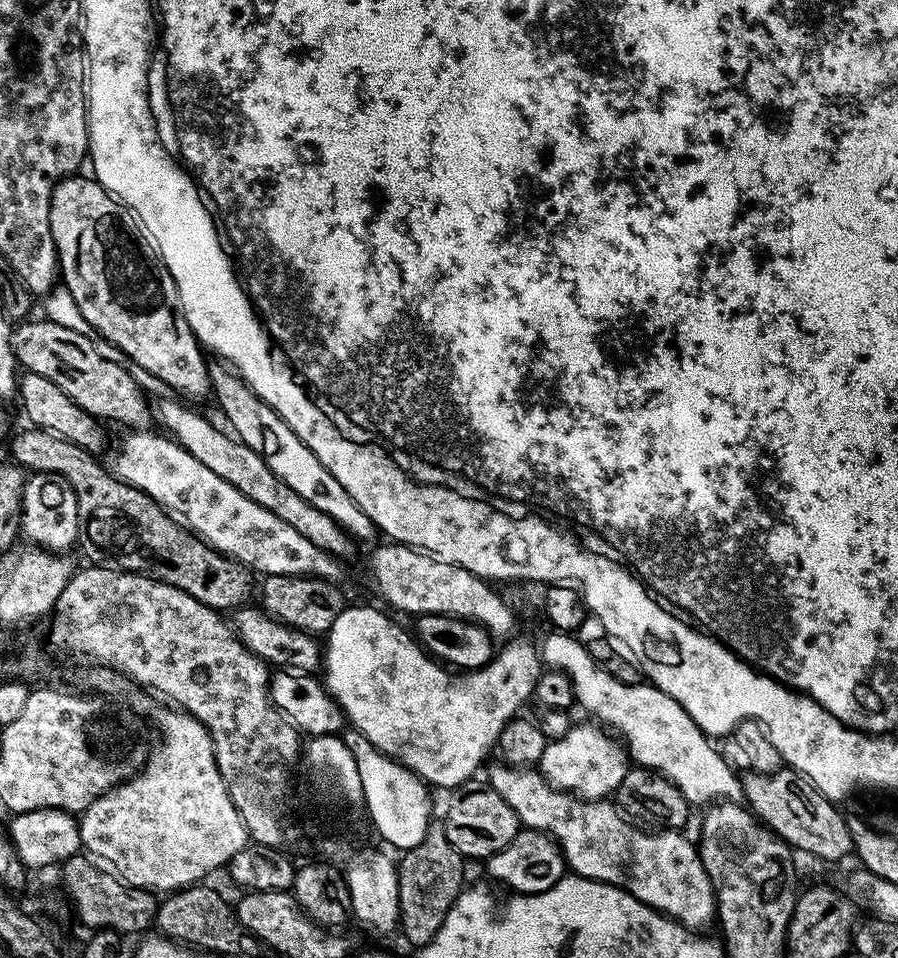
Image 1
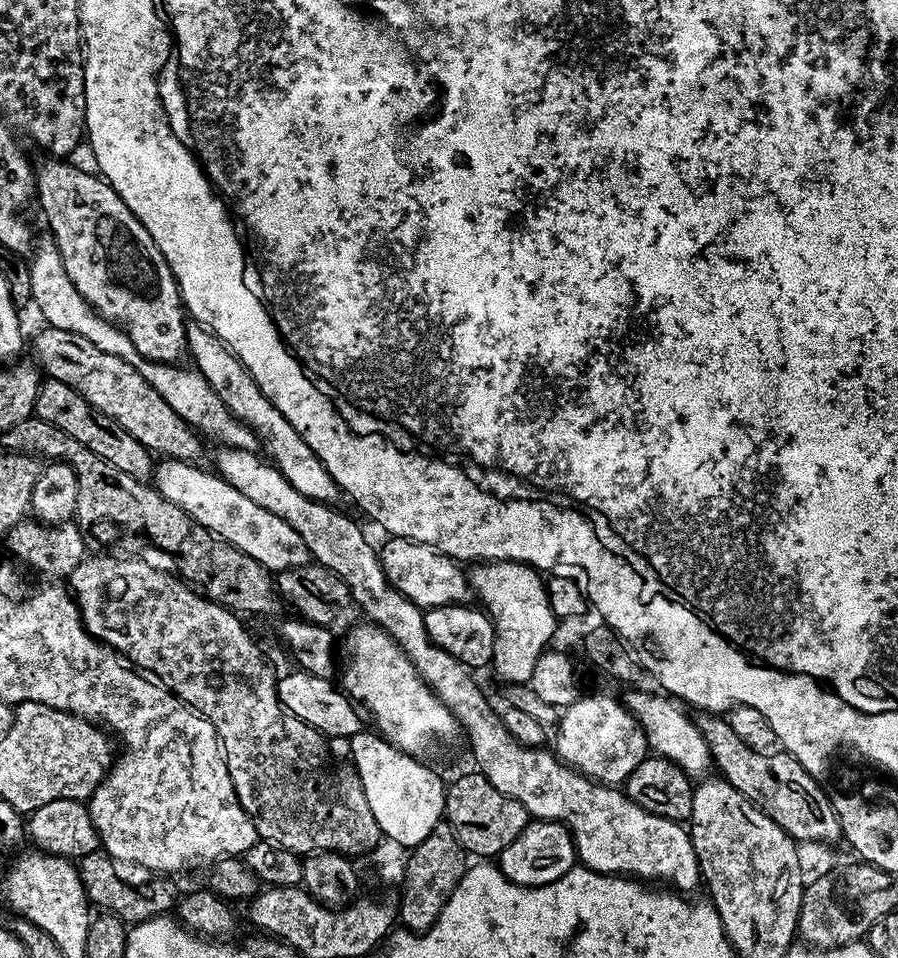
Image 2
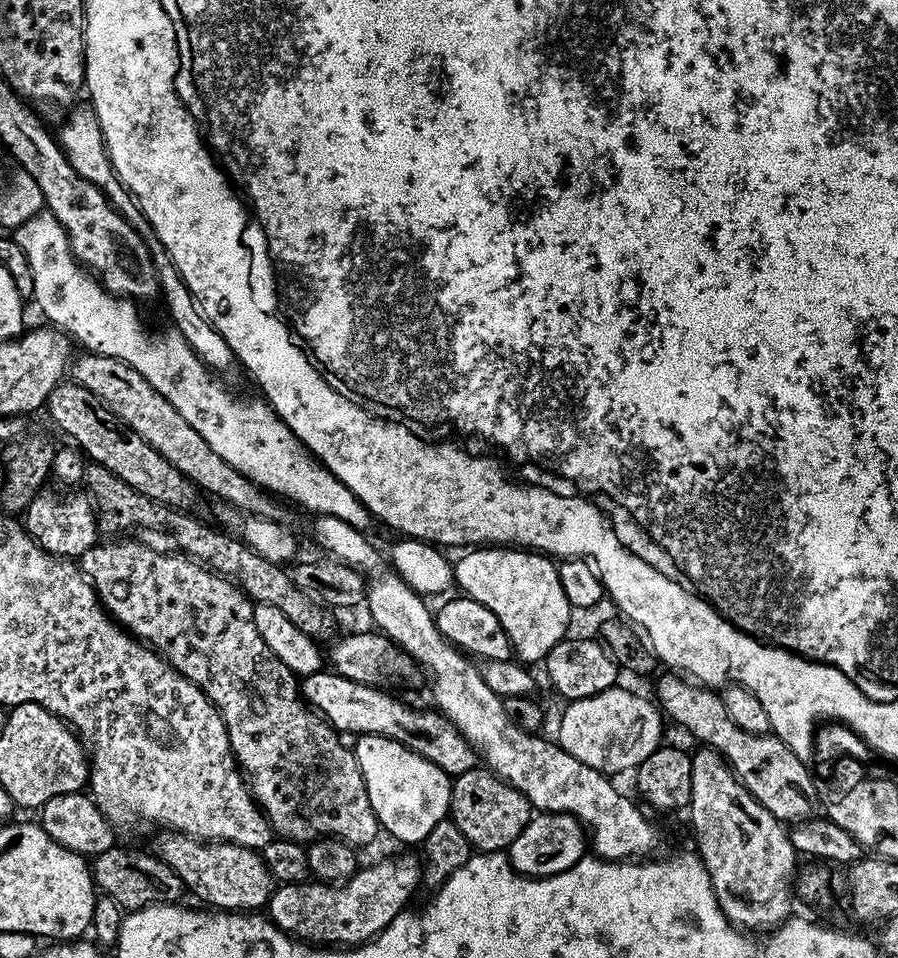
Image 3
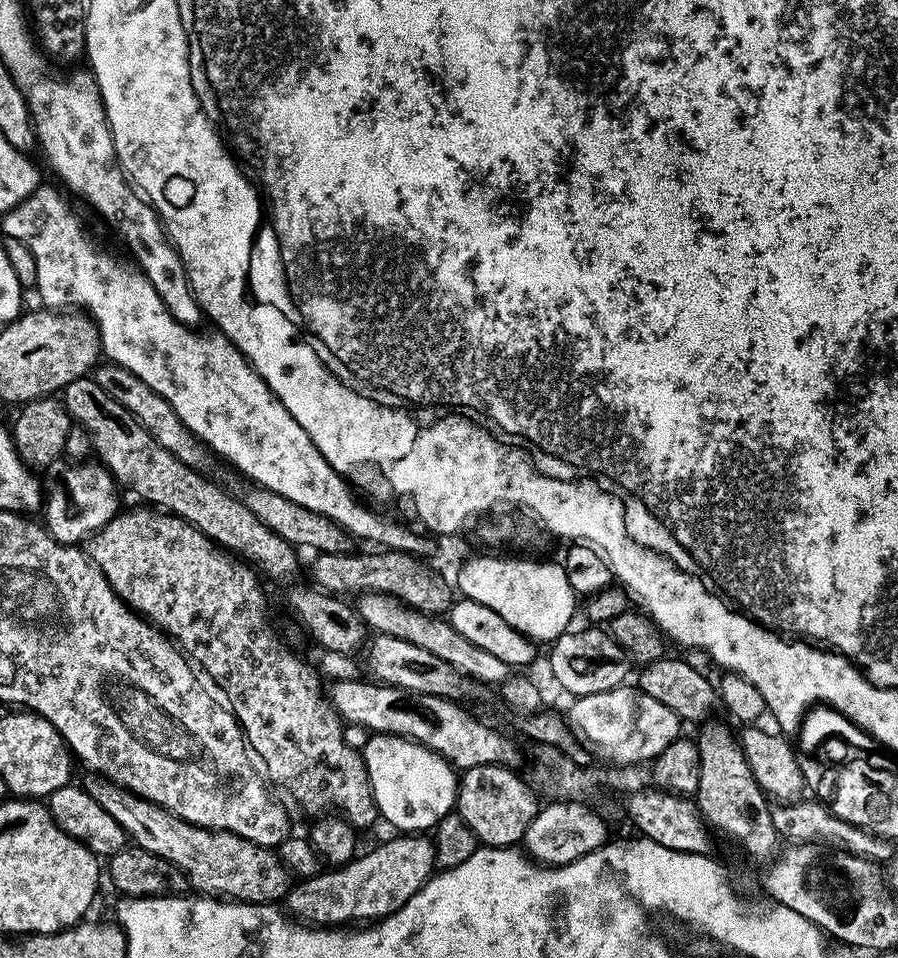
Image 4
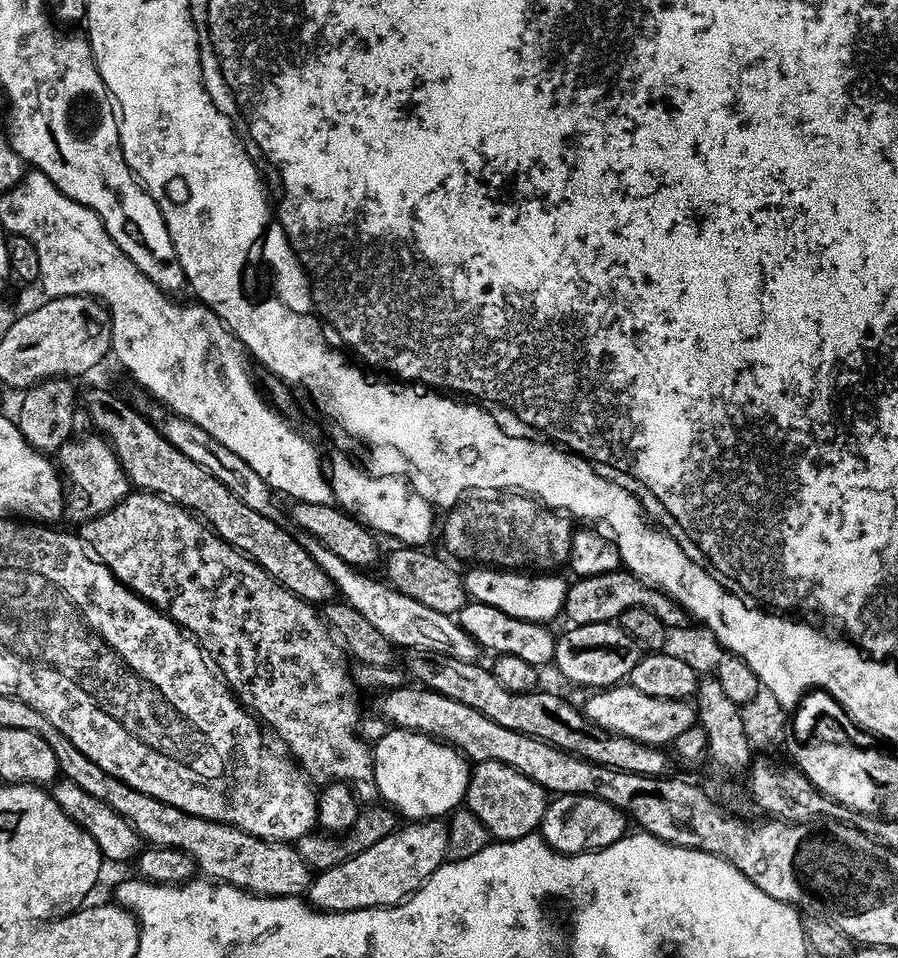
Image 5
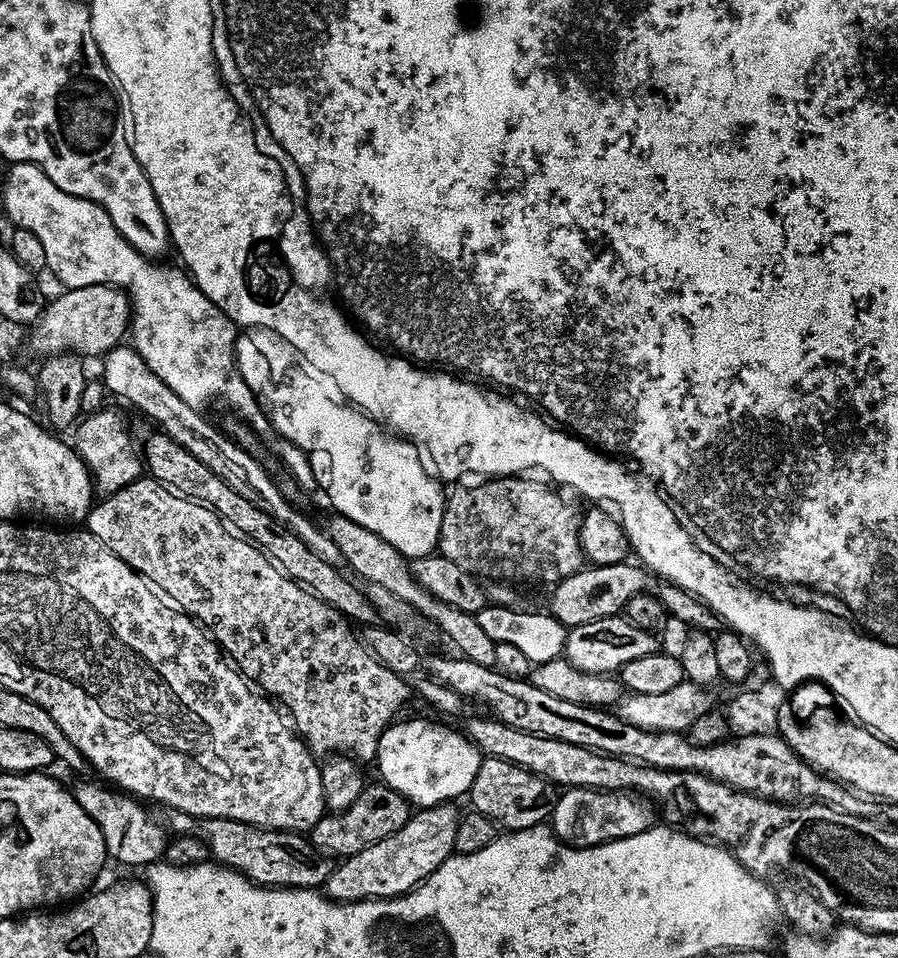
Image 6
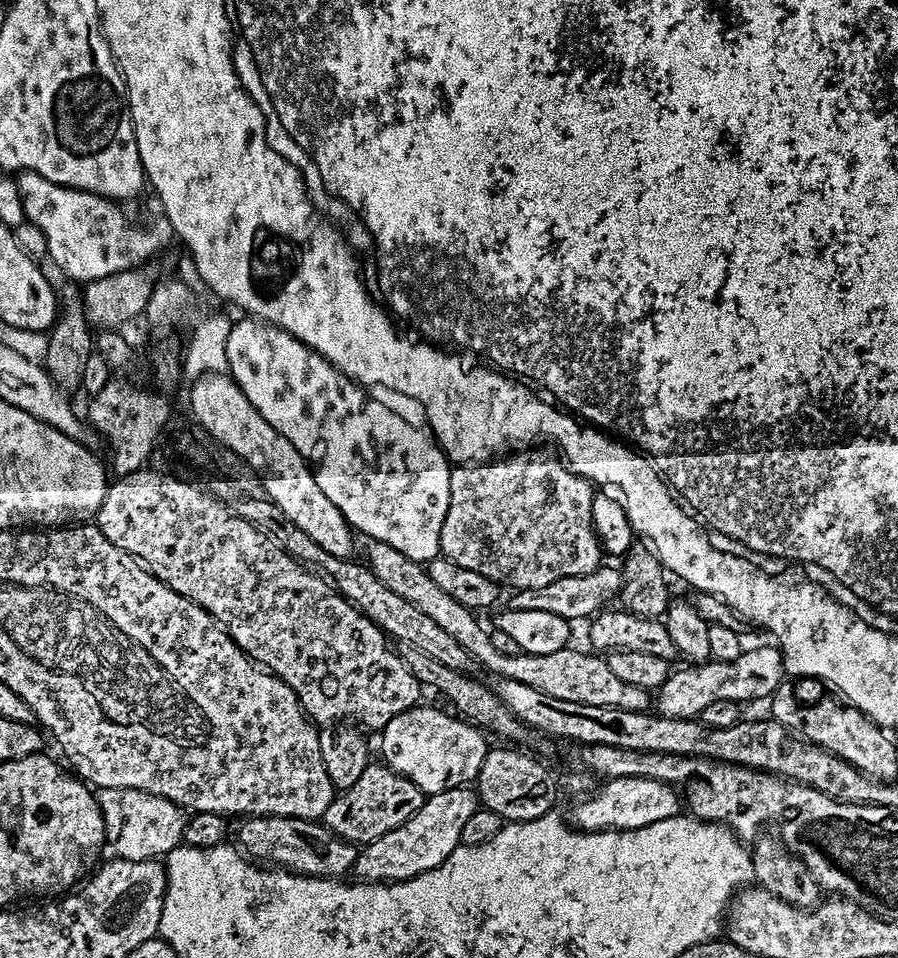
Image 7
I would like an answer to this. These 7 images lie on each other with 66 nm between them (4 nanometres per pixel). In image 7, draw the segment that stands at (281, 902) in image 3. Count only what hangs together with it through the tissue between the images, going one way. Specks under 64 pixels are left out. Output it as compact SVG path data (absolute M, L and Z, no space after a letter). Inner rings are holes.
M468 786L442 790L438 794L428 796L424 805L411 818L406 818L402 826L390 830L390 834L382 834L382 838L359 849L355 875L360 875L357 877L361 881L382 884L409 880L418 874L434 870L434 866L446 862L448 855L461 847L462 826L466 826L470 814L474 814L477 807L477 793Z

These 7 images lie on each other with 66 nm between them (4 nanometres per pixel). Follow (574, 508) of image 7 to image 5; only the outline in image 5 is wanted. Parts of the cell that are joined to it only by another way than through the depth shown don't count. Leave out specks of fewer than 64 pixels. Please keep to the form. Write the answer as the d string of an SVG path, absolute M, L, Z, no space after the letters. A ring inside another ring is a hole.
M500 494L497 500L472 500L461 502L447 513L448 516L442 520L442 528L444 524L444 548L449 552L449 557L457 556L460 560L469 560L467 563L472 566L491 566L493 568L503 568L505 570L556 570L560 563L573 555L574 549L571 546L572 535L574 533L574 524L567 515L561 514L559 511L544 507L539 500L527 494Z

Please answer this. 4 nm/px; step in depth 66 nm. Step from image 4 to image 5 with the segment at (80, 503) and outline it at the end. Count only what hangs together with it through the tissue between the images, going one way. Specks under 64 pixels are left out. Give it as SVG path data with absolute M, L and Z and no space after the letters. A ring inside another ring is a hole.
M92 432L86 436L74 438L64 443L56 453L56 460L69 483L74 483L81 493L81 500L85 504L77 504L69 499L66 504L66 514L77 524L101 516L106 510L112 509L118 502L125 499L131 492L131 480L126 474L119 459L116 458L110 444L99 433Z

